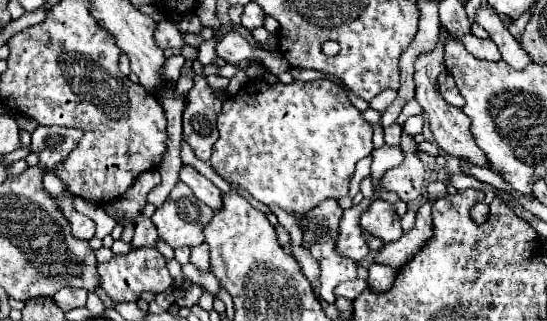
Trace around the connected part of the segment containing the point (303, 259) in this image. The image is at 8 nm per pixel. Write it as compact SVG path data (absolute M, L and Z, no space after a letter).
M320 79L320 81L308 81L308 83L302 83L302 81L292 81L292 83L288 83L288 85L284 85L284 83L276 83L276 85L266 85L264 81L252 81L246 89L242 89L238 95L234 95L234 97L228 97L224 103L222 103L222 111L220 111L220 115L218 115L218 131L220 131L220 137L218 137L218 141L214 143L214 151L212 151L212 167L226 179L226 181L230 181L230 183L238 183L238 185L242 185L254 199L258 199L260 203L264 203L272 213L276 213L276 217L278 217L278 223L290 233L290 243L292 243L292 253L294 253L294 257L296 257L296 261L300 263L300 269L302 269L302 273L306 275L306 279L312 283L312 287L318 287L318 275L320 275L320 267L318 267L318 261L310 255L310 251L306 251L306 249L302 249L302 229L300 229L300 219L302 219L302 215L308 211L308 209L312 209L312 207L316 207L318 203L322 203L324 199L340 199L340 197L344 197L344 195L348 195L348 185L350 185L350 179L352 179L352 175L354 175L354 167L356 167L356 163L362 159L362 157L368 157L370 153L372 153L372 149L374 149L374 145L372 145L372 131L374 131L374 127L368 123L368 121L364 121L364 117L362 117L362 113L348 101L348 97L346 97L346 93L336 85L336 83L332 83L332 81L326 81L326 79Z

